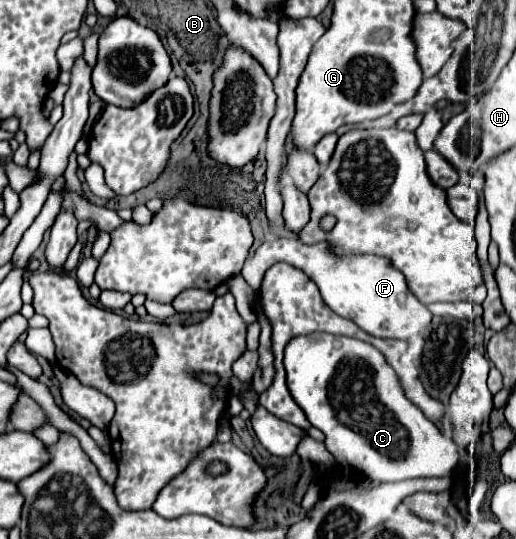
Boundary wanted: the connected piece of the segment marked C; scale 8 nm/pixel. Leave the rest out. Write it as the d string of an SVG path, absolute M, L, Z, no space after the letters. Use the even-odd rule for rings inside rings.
M329 333L301 335L285 347L287 387L295 403L303 409L313 427L325 433L329 453L347 469L361 473L375 481L403 481L411 477L447 477L459 463L459 445L445 437L423 413L411 403L383 353L373 345Z

